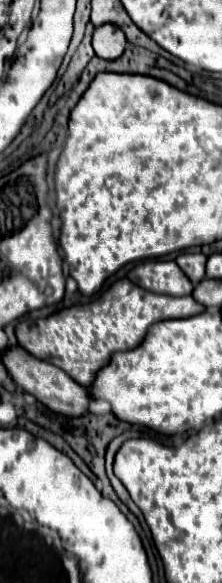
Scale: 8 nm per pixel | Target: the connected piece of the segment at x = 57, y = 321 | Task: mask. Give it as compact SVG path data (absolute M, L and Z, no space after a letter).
M120 279L90 303L62 309L36 323L18 323L16 337L18 345L30 355L60 367L76 383L90 387L96 379L96 373L110 363L112 353L128 351L140 345L150 325L162 319L192 317L200 311L206 311L206 307L200 305L192 295L158 295L134 285L130 279Z

